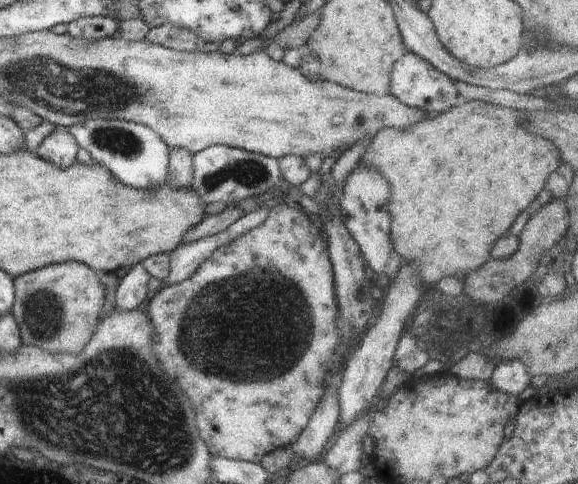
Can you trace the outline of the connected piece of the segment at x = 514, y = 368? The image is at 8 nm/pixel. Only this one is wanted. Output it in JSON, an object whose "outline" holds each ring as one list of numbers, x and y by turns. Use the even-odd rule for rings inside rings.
{"outline":[[516,358,497,363,489,381,495,390,517,396,530,385,531,375,524,361]]}

